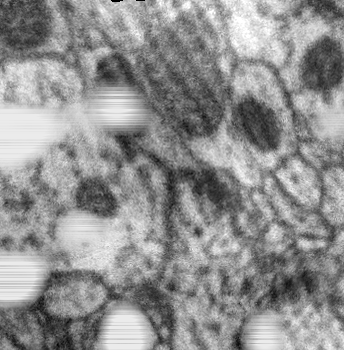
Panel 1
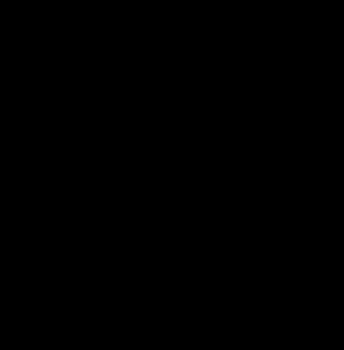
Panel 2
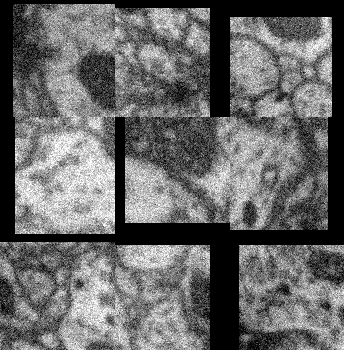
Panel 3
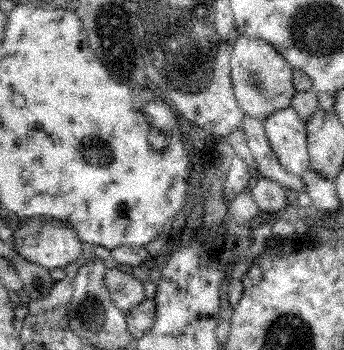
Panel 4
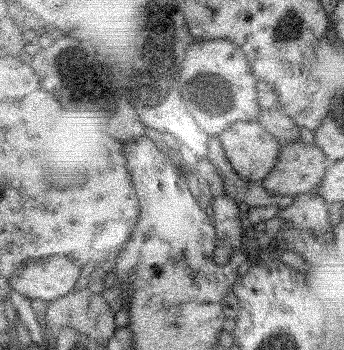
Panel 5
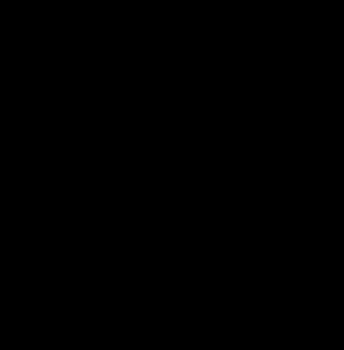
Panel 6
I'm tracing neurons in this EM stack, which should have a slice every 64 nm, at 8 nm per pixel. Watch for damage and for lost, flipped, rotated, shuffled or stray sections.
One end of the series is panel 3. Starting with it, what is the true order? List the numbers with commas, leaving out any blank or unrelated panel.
3, 4, 1, 5

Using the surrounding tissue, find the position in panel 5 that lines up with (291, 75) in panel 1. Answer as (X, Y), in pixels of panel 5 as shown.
(252, 45)

